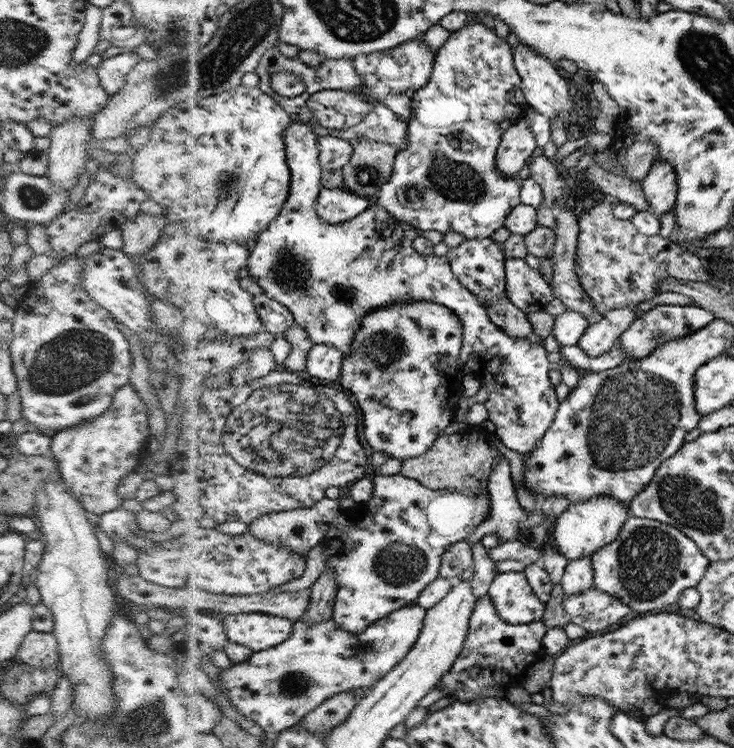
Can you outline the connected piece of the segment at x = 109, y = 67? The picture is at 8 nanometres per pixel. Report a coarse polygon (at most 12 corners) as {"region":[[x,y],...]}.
{"region":[[126,51],[103,60],[96,68],[110,96],[126,84],[126,75],[141,59]]}

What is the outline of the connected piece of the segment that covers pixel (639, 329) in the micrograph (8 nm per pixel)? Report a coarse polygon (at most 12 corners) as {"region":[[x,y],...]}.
{"region":[[659,305],[619,336],[627,358],[640,360],[659,345],[714,321],[695,305]]}

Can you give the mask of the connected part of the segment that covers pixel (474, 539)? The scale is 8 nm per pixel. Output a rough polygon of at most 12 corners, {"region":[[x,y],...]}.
{"region":[[504,455],[490,474],[491,511],[467,538],[500,542],[521,533],[529,515],[518,503]]}

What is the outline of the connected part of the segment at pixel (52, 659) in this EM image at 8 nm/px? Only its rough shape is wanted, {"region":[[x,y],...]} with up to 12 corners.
{"region":[[30,631],[14,658],[60,670],[52,633]]}

